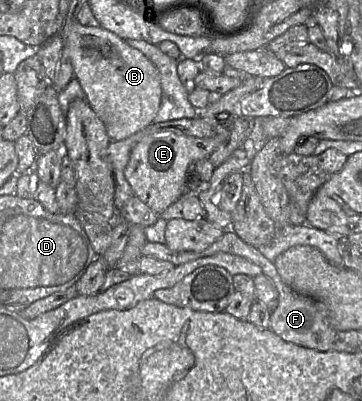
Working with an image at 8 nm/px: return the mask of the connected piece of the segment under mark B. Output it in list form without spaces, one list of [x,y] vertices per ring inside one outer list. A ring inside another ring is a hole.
[[[67,16],[65,18],[65,23],[61,29],[61,33],[58,34],[61,34],[64,39],[64,46],[66,46],[69,56],[71,58],[72,66],[74,69],[74,76],[75,78],[78,79],[85,93],[86,101],[89,103],[89,105],[91,106],[95,114],[98,116],[98,118],[103,122],[106,133],[111,141],[123,140],[137,133],[138,131],[146,128],[151,123],[153,123],[153,120],[156,117],[158,110],[160,108],[162,89],[161,89],[159,73],[156,67],[143,53],[129,46],[125,40],[121,39],[113,32],[105,30],[101,26],[98,27],[82,26],[77,20],[67,21]]]

